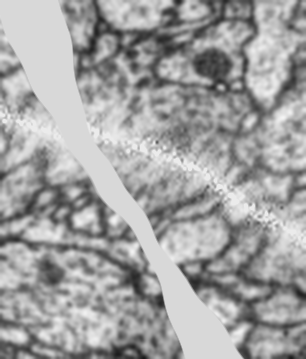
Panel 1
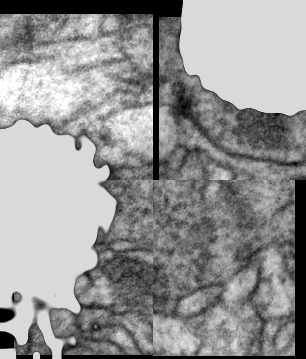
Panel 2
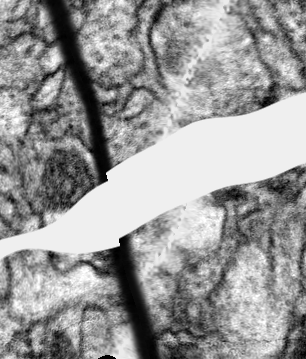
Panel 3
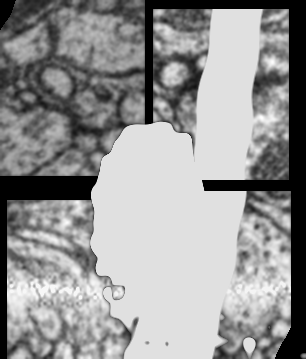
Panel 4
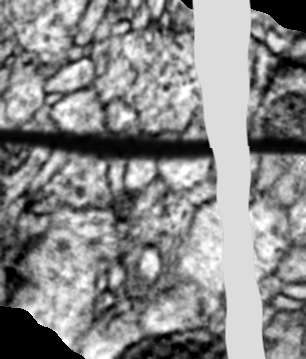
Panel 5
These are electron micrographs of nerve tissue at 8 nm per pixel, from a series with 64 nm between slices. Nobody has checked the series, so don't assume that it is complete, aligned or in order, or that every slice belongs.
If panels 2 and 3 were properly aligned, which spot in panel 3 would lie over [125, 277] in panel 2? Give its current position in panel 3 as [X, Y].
[71, 190]

